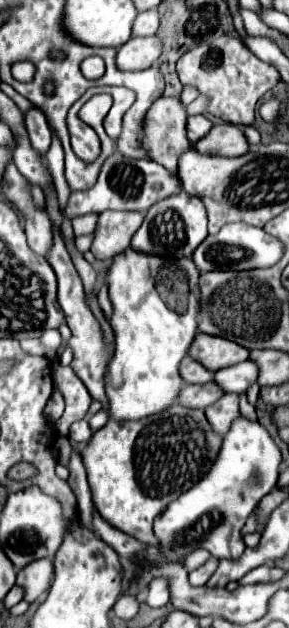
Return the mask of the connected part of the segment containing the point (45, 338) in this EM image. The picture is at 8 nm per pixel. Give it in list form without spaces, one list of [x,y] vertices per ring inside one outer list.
[[[51,329],[51,331],[45,331],[45,333],[41,335],[41,341],[43,341],[43,345],[45,345],[47,349],[57,351],[59,345],[61,345],[61,335],[59,335],[57,329]]]

